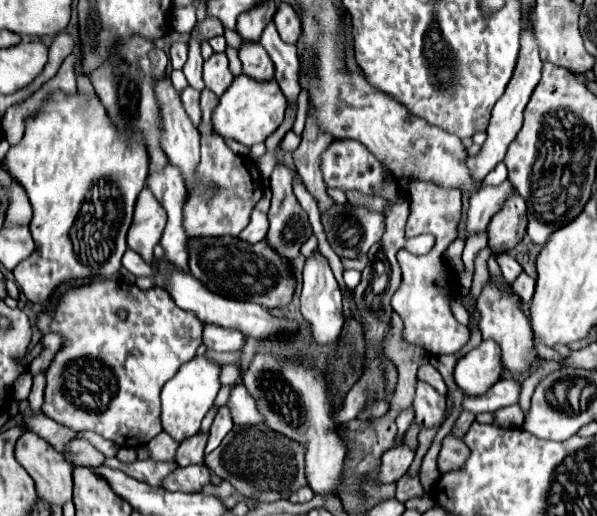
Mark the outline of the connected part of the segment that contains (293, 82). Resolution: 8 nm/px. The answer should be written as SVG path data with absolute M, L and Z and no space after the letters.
M270 22L260 38L260 44L274 62L274 80L286 94L286 98L296 104L300 86L298 86L298 56L296 46L284 44L276 32L276 26Z

